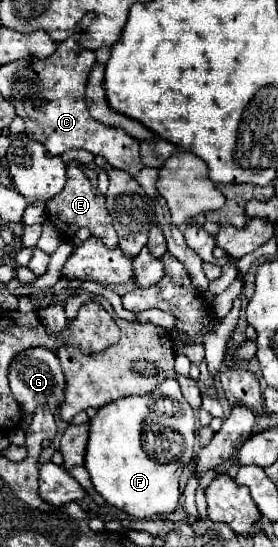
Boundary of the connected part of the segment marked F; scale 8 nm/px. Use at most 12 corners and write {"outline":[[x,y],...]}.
{"outline":[[176,379],[88,421],[84,467],[128,515],[178,505],[196,413]]}

